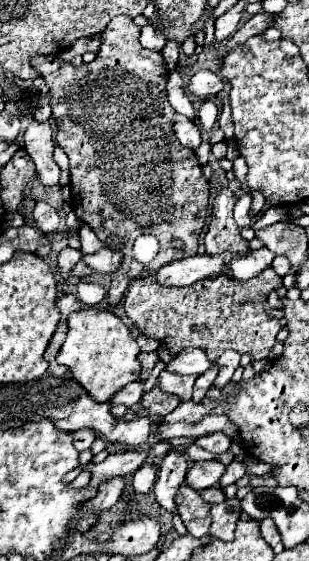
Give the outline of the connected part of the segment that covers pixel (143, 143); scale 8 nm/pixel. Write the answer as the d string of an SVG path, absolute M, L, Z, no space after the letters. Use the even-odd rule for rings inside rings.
M116 16L110 20L108 28L100 32L100 40L100 50L90 64L72 66L60 60L57 54L36 56L32 64L50 86L52 118L56 120L58 128L56 142L70 158L70 202L76 216L90 226L100 240L108 240L112 234L122 240L122 246L118 246L122 252L122 266L112 274L112 286L108 290L108 302L114 306L120 302L130 282L138 276L152 274L156 268L160 268L160 264L170 260L196 255L198 236L206 224L210 186L202 174L196 154L186 152L186 148L176 140L176 134L172 132L170 116L176 112L170 106L166 94L168 70L162 52L142 48L140 28L132 22L130 16ZM140 234L154 234L160 240L160 252L150 264L138 264L130 254L132 242ZM176 240L182 242L182 248L174 246Z

